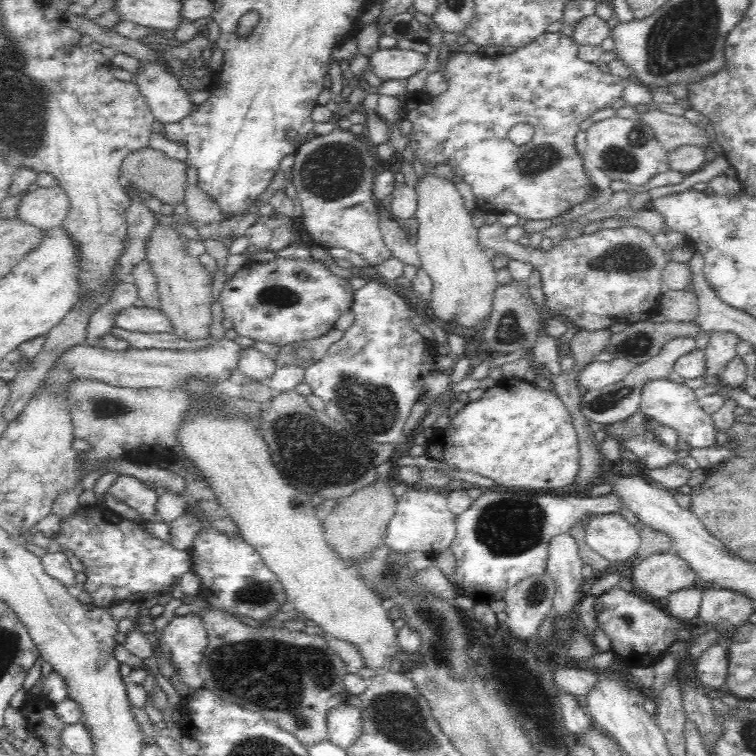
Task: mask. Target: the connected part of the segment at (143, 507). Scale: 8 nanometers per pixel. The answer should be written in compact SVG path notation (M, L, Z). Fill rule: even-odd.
M120 475L107 492L116 500L134 508L146 522L158 522L155 508L159 494L155 488L146 487L146 484L132 476Z

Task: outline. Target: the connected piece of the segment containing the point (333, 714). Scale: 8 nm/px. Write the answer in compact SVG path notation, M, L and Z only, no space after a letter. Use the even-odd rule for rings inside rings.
M348 703L333 706L329 710L327 722L327 738L336 746L347 749L361 733L362 711Z

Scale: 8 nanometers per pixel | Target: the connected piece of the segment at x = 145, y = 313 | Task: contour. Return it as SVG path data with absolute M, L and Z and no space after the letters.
M134 305L123 308L114 317L114 325L128 332L172 332L172 325L165 314L155 308L136 307Z

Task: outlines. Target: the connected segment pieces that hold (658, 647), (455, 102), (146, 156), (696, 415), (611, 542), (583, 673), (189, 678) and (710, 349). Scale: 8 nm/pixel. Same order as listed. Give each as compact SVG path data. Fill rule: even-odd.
M618 584L595 598L594 611L597 628L601 628L610 639L611 650L630 667L653 666L678 640L674 638L674 631L684 629L680 620L652 605L651 599L637 592L626 592Z
M545 32L528 46L505 55L490 57L480 51L452 53L443 71L448 84L445 92L437 96L423 90L407 92L404 111L405 118L412 122L409 138L413 156L426 169L449 164L455 176L470 184L476 211L493 215L508 210L517 214L521 222L551 219L568 213L576 204L596 195L599 189L584 173L587 166L576 152L574 138L582 121L594 112L610 108L622 96L629 81L582 60L578 47L573 37L561 32ZM522 122L532 126L534 137L527 144L516 145L508 139L508 133Z
M144 147L127 154L121 162L120 174L123 181L131 183L144 192L150 192L164 204L175 205L184 200L187 164L170 158L166 153Z
M658 379L648 382L643 387L639 411L648 419L672 428L678 432L678 440L688 446L714 447L716 446L716 425L711 415L700 407L696 392L688 388L685 383L676 383L670 379Z
M619 512L593 515L586 523L585 541L609 562L622 562L634 559L640 544L640 532Z
M571 665L558 668L553 676L558 690L562 689L576 696L585 696L598 684L598 675L594 675L592 670Z
M194 614L174 617L162 629L159 642L168 646L169 660L178 680L191 690L202 688L199 668L208 644L208 631L202 617Z
M734 332L711 333L712 337L705 349L705 377L720 377L728 362L737 356L736 345L741 339Z

